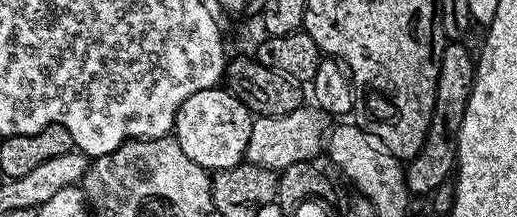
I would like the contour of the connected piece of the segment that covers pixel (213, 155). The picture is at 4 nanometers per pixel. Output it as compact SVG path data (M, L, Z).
M216 86L201 90L181 102L175 115L173 135L181 150L185 150L185 155L193 158L193 162L202 168L232 168L244 163L252 119L253 114L234 94L227 91L226 87Z

